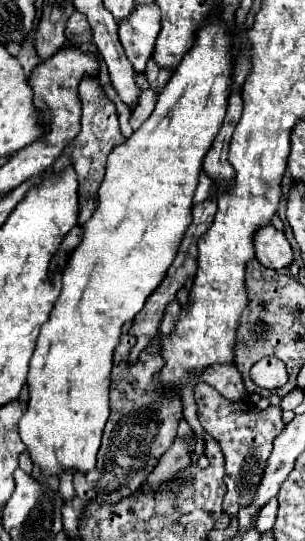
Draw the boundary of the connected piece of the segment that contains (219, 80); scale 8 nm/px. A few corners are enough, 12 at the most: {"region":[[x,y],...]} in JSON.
{"region":[[197,34],[107,158],[41,326],[19,436],[89,472],[123,324],[191,224],[231,86]]}

